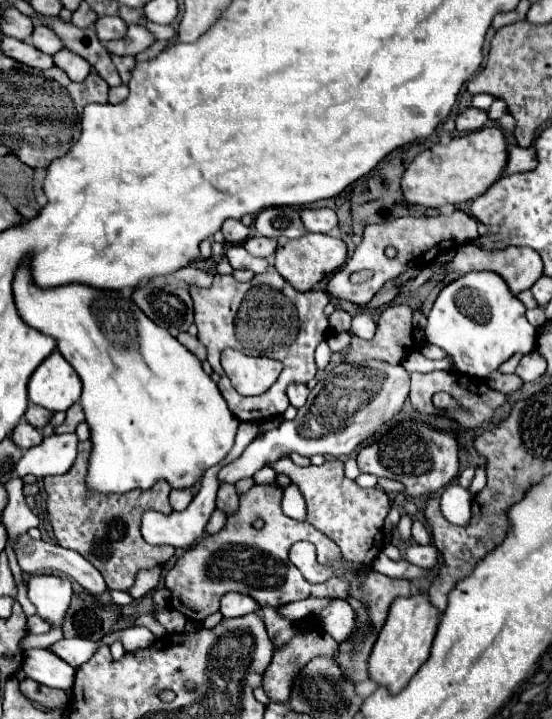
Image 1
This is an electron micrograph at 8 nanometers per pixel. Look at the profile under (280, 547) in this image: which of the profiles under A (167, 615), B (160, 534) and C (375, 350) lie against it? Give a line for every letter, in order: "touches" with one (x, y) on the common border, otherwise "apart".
A: touches (179, 612)
B: touches (196, 542)
C: apart

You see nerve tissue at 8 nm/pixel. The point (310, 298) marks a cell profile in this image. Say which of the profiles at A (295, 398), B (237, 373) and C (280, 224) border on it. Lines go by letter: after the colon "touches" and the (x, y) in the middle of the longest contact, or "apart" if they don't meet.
A: touches (286, 388)
B: touches (250, 355)
C: apart

